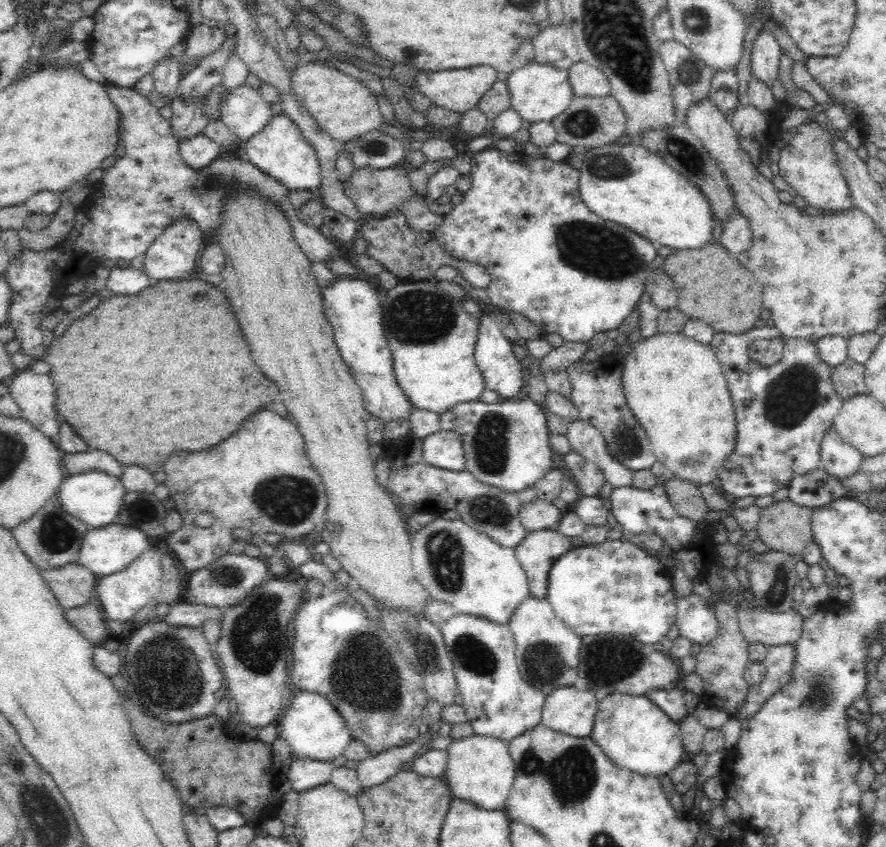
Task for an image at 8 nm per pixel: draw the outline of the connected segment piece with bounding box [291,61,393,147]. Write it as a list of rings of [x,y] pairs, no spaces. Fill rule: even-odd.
[[[318,61],[308,62],[303,66],[300,65],[291,74],[291,85],[298,100],[316,120],[319,129],[330,135],[339,147],[393,123],[383,116],[378,107],[377,96],[364,83],[340,69],[328,67]]]

